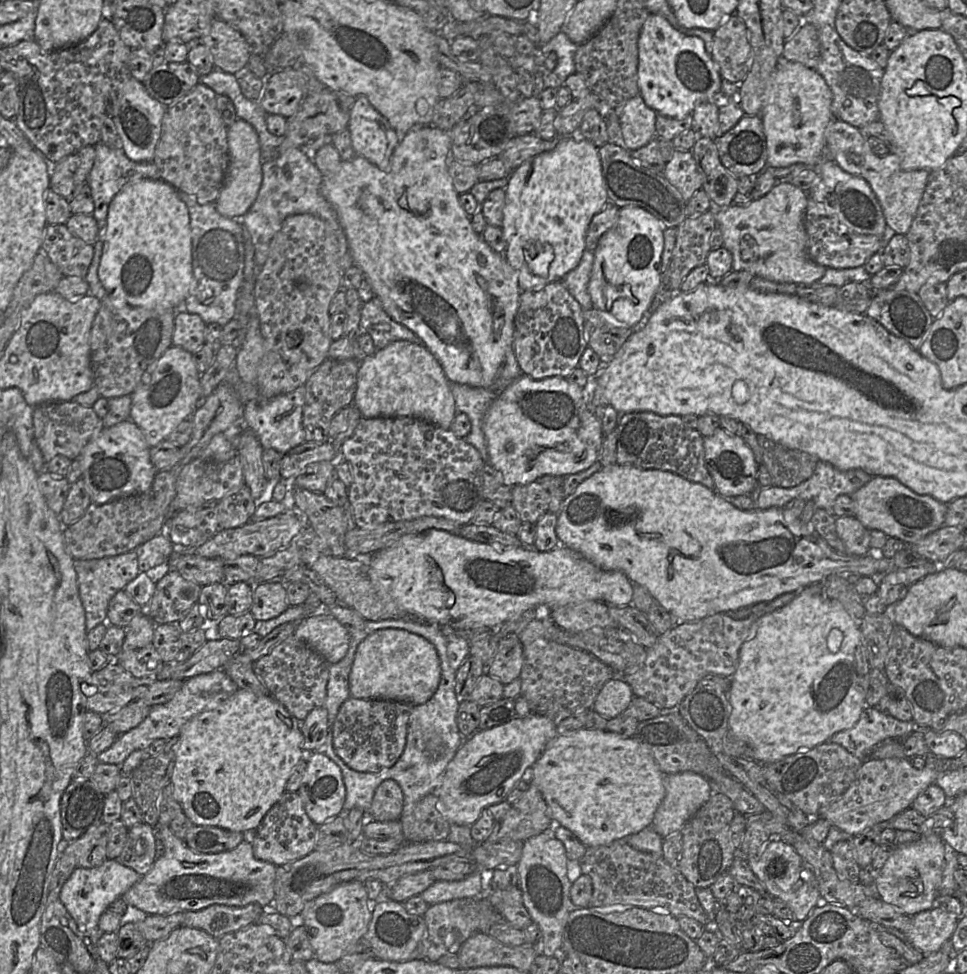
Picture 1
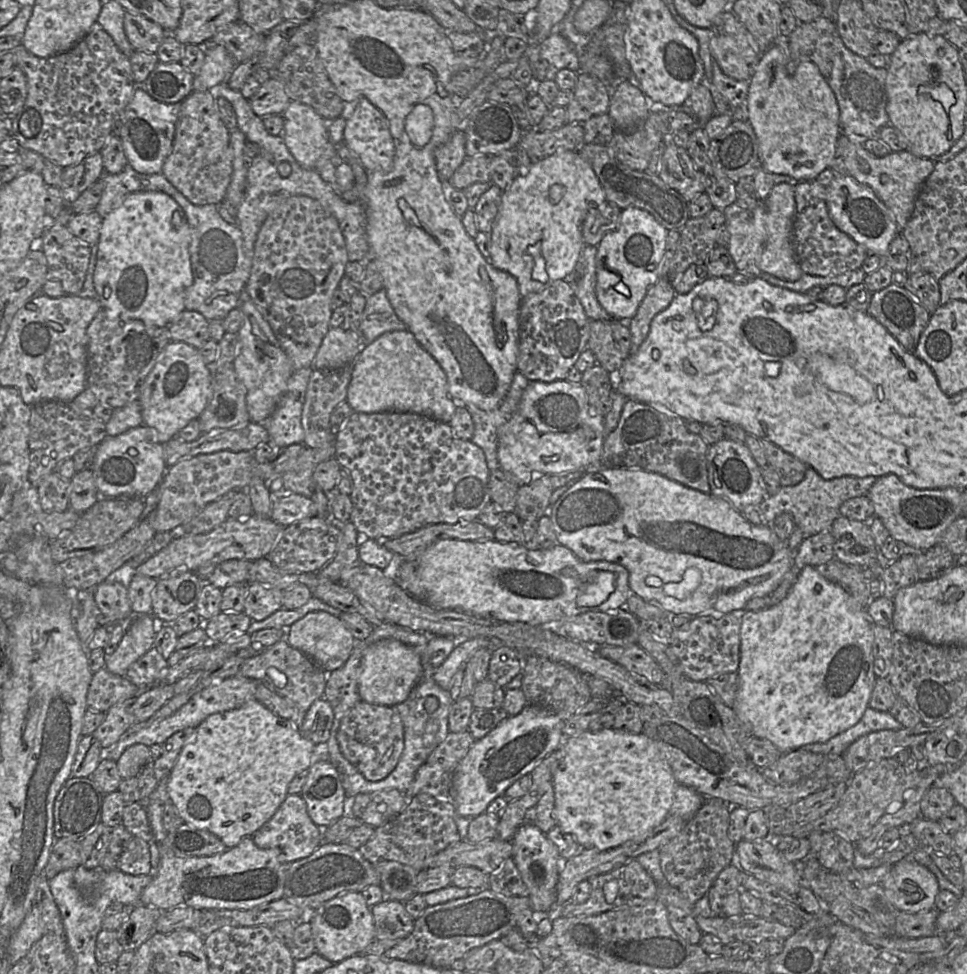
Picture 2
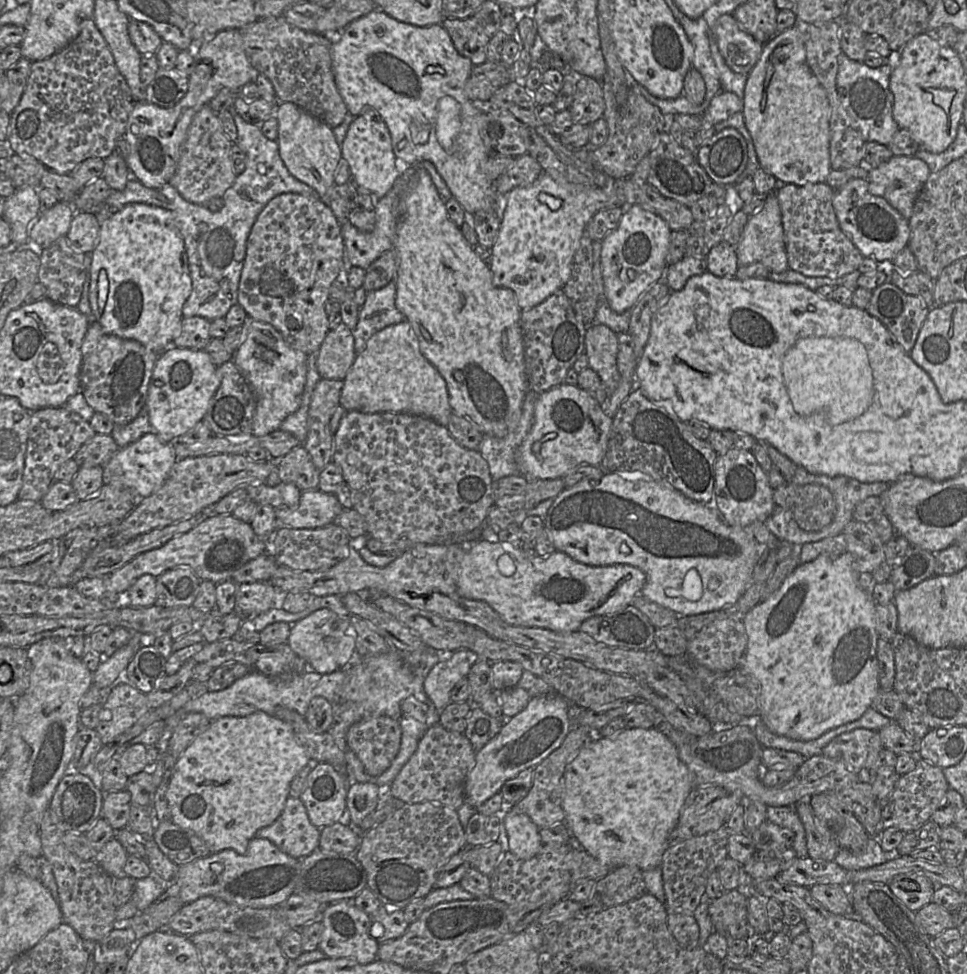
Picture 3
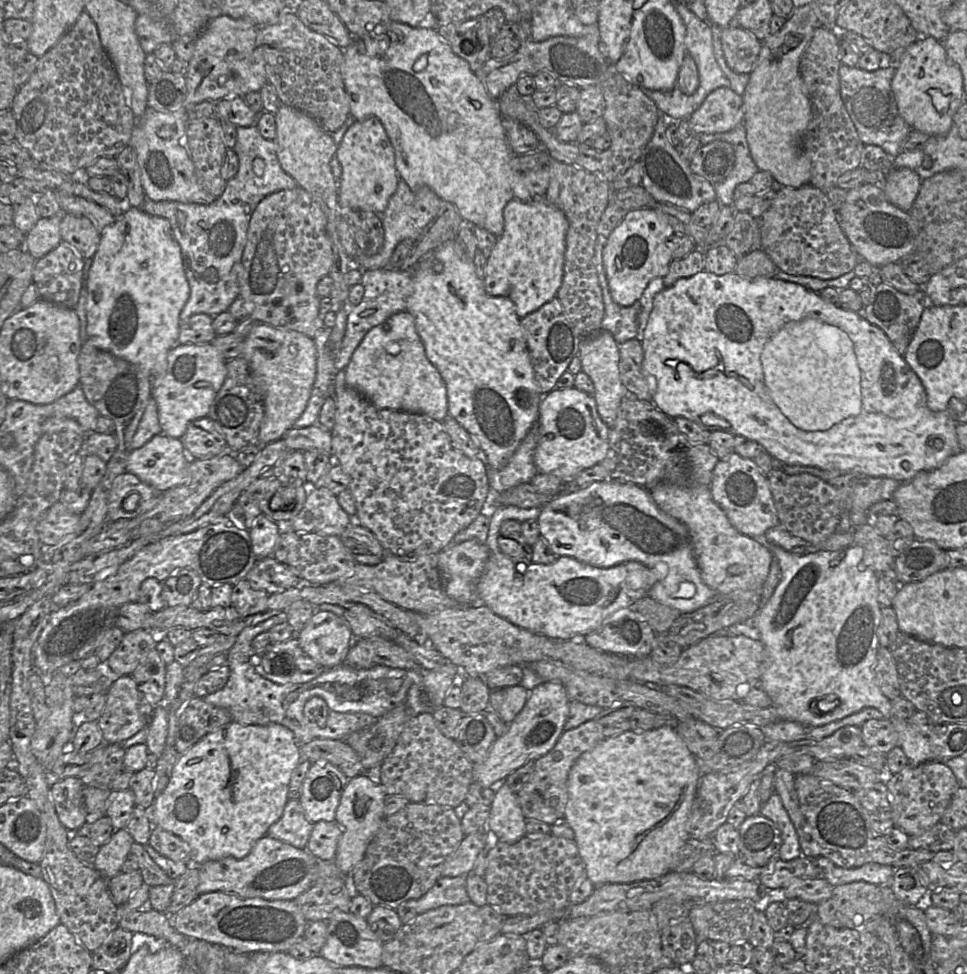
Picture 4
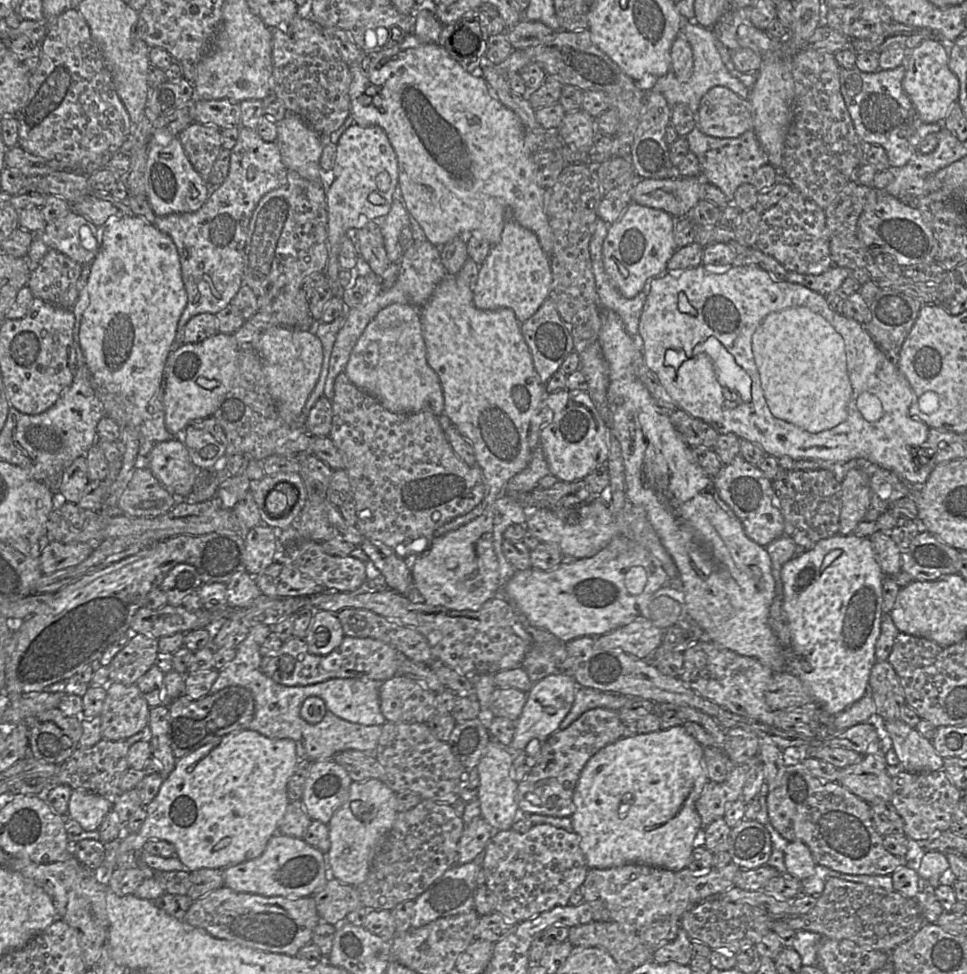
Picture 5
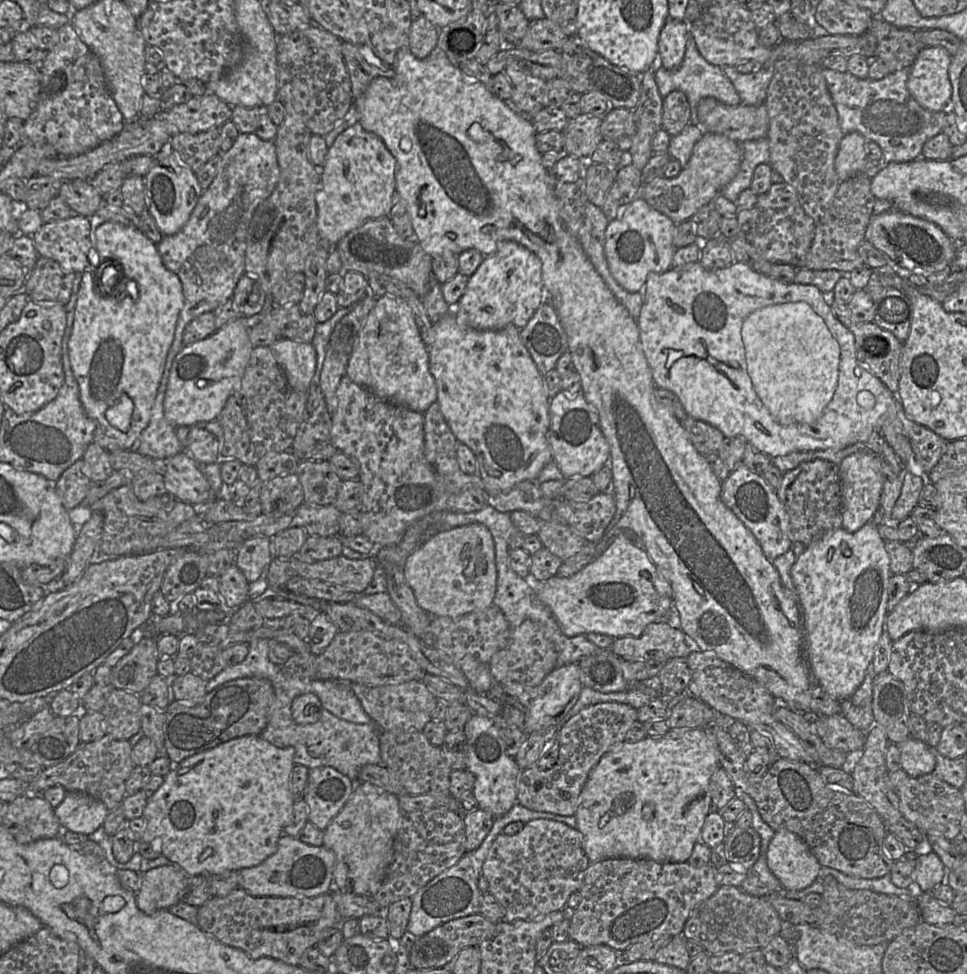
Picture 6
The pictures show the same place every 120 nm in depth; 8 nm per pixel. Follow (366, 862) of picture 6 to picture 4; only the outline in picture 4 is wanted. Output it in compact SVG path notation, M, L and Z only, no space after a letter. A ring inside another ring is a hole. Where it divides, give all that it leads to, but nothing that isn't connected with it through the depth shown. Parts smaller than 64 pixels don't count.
M361 774L348 779L348 782L342 792L341 800L337 807L335 816L335 822L342 828L342 835L337 844L336 855L333 861L343 875L348 876L349 880L350 874L363 859L367 846L378 832L381 823L385 818L383 812L385 796L386 793L381 784L377 781L376 776L368 774Z

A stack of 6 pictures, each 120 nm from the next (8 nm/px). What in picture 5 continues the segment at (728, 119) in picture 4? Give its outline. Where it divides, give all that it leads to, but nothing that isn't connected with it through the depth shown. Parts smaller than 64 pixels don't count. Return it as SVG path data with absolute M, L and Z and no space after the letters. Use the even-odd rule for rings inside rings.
M712 87L700 100L696 127L711 137L737 138L753 130L753 106L729 88Z

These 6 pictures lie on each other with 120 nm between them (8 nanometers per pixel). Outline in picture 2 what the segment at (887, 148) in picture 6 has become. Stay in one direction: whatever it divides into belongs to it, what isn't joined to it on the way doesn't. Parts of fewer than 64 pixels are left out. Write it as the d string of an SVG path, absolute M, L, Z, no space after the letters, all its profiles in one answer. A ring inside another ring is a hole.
M839 35L833 45L832 71L827 82L835 94L840 112L841 133L875 138L879 130L889 124L886 112L885 81L887 68L875 68L866 58L850 51Z

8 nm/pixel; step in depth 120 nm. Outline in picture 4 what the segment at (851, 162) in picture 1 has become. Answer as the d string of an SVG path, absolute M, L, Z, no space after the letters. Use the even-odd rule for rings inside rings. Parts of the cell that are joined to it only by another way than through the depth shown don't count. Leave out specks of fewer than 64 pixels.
M894 168L886 174L882 189L890 203L904 211L910 211L922 181L920 176L909 168Z

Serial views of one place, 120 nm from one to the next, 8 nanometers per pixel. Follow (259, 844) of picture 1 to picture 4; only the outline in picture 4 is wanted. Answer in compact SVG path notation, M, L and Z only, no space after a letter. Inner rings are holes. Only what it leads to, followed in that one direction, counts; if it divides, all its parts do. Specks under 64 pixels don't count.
M289 799L281 818L267 831L267 836L306 849L313 824L305 818L305 811L299 800Z

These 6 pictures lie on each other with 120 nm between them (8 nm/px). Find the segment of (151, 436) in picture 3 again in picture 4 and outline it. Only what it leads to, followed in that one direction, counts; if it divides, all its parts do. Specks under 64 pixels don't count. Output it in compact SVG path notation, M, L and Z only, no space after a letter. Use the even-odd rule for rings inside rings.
M159 434L152 437L139 449L130 452L126 461L126 472L134 474L142 482L149 484L161 493L185 482L189 463L190 458L180 438Z

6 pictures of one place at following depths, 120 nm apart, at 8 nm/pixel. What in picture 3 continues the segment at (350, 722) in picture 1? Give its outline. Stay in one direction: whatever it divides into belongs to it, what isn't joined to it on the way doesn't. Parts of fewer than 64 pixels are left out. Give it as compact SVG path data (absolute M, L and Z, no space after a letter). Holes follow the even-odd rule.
M378 716L354 723L347 731L346 742L366 773L379 776L397 756L401 736L398 721L389 716Z

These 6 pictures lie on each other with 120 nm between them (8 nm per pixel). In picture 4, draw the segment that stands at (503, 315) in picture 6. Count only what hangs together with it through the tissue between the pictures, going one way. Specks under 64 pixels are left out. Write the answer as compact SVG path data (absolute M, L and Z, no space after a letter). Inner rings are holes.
M533 195L527 202L510 200L503 209L503 218L503 232L486 263L484 287L490 296L509 298L522 319L557 295L563 280L569 224L565 214L541 195Z

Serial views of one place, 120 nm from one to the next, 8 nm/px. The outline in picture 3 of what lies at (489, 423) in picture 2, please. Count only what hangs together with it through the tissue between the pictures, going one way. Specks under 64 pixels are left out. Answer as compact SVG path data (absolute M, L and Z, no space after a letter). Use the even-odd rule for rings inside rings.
M529 389L522 405L522 414L517 426L506 436L497 438L483 434L478 451L487 461L493 481L511 475L520 475L516 452L528 435L534 420L537 394Z

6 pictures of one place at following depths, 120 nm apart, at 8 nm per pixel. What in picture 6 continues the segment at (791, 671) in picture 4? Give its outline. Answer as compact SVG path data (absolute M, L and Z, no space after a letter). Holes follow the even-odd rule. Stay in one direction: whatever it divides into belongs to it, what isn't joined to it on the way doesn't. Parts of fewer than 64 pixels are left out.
M873 522L855 532L830 531L806 547L791 568L803 614L805 660L820 686L839 701L855 693L871 666L888 613L891 575L890 557ZM910 736L897 745L900 750L901 769L908 776L917 777L933 772L936 765L935 749L926 742Z

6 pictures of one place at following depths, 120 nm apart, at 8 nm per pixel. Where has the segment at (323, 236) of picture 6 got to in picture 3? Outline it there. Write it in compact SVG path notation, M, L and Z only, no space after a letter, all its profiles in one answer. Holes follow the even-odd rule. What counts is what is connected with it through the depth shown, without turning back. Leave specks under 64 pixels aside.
M371 107L354 117L341 144L341 154L342 161L348 164L352 181L369 191L375 199L384 197L390 191L399 178L403 164L400 159L396 159L390 132L384 120Z

